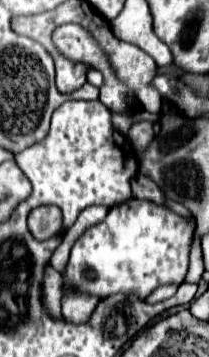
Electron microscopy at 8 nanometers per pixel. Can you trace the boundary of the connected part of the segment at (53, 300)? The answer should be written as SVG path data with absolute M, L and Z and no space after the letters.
M47 265L43 279L43 303L53 317L61 315L61 297L63 297L63 277Z

